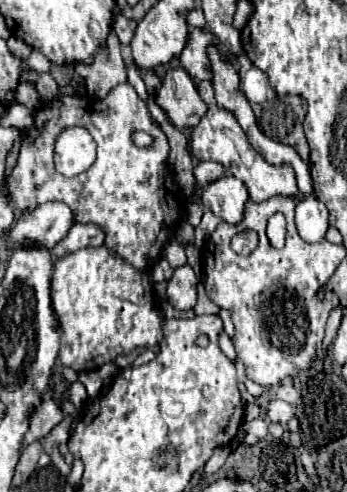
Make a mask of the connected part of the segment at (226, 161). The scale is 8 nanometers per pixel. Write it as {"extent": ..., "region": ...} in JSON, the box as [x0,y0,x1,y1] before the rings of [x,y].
{"extent":[190,82,304,202],"region":[[[200,82],[198,92],[200,92],[202,100],[208,104],[208,112],[204,114],[200,124],[192,130],[192,138],[190,138],[192,154],[198,160],[214,160],[214,162],[220,162],[220,164],[228,166],[228,172],[246,184],[250,200],[254,200],[254,202],[264,202],[264,200],[270,200],[274,196],[302,200],[304,194],[296,186],[294,168],[290,164],[272,166],[250,146],[250,142],[248,142],[244,130],[238,126],[234,114],[216,106],[212,82]]]}

